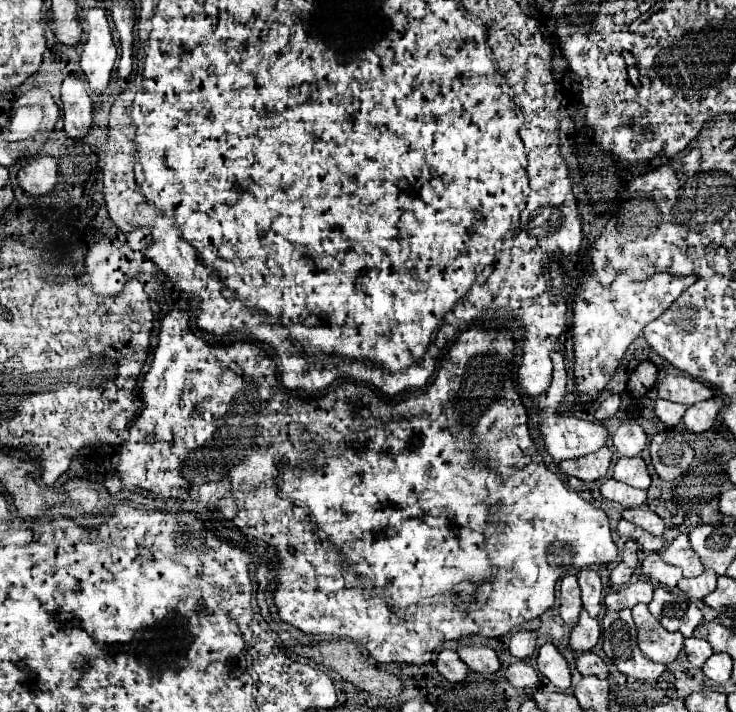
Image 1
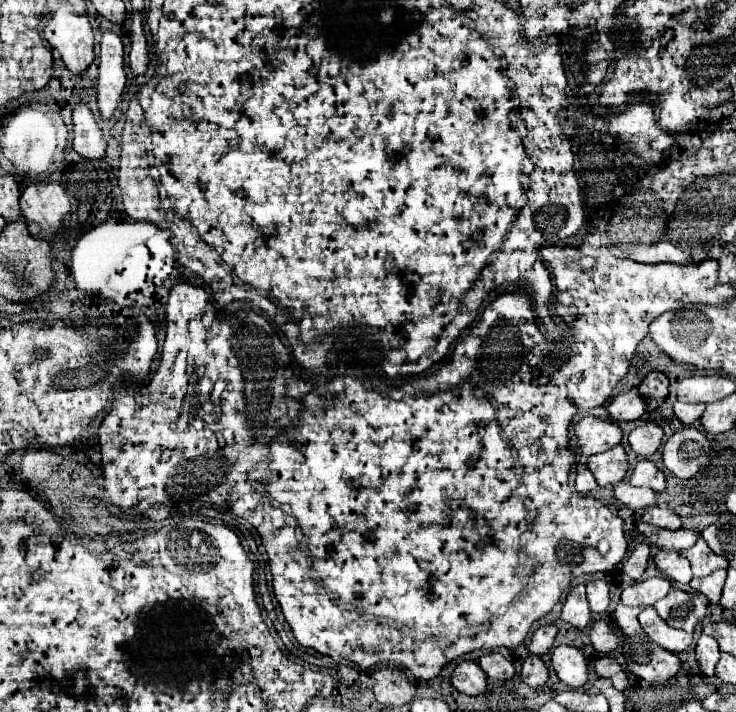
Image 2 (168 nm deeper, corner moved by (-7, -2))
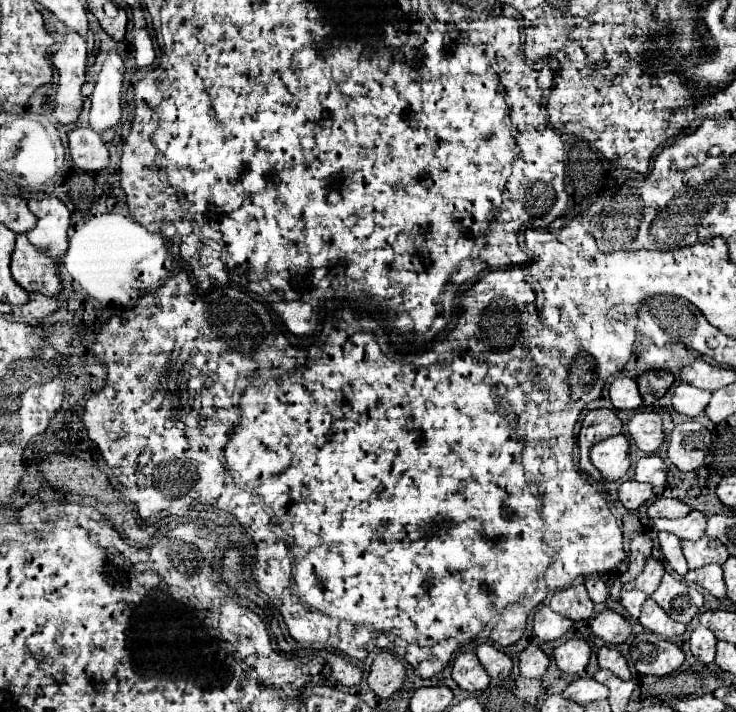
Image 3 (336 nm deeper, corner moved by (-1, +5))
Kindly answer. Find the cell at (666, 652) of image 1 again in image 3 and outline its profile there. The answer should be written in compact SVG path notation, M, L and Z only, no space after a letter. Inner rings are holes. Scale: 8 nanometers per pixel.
M647 599L643 603L643 609L641 609L641 617L639 617L639 623L649 629L651 633L657 633L665 639L671 639L671 637L677 637L685 631L685 625L679 623L679 621L673 621L659 605L655 605L653 599Z

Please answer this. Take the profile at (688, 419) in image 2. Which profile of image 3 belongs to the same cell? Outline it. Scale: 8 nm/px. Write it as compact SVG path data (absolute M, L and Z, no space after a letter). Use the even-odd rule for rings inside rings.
M681 383L673 393L673 409L687 417L697 417L705 411L711 401L711 391L695 389L691 385Z

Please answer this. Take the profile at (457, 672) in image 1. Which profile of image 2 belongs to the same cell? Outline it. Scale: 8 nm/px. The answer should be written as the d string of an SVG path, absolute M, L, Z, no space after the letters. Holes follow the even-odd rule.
M461 662L457 664L457 668L451 672L451 684L469 696L477 696L485 690L487 684L487 676L485 672L481 672L477 662Z

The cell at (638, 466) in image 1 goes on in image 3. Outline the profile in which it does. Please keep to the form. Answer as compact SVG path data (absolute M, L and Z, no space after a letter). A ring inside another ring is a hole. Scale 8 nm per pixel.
M649 455L639 459L635 467L635 479L641 483L649 483L653 487L663 487L667 481L667 465L661 457Z

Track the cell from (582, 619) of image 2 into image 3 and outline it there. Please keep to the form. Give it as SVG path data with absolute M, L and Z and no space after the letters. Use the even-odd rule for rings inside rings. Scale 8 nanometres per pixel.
M571 585L567 589L555 591L555 595L551 597L551 609L555 609L557 613L571 617L573 621L583 621L589 619L593 613L593 601L589 599L585 585Z

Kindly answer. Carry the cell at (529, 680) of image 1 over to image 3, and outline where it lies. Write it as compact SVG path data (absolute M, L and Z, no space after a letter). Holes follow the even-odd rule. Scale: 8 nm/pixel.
M531 643L521 655L519 655L519 669L525 677L541 677L549 667L549 657L541 647Z

